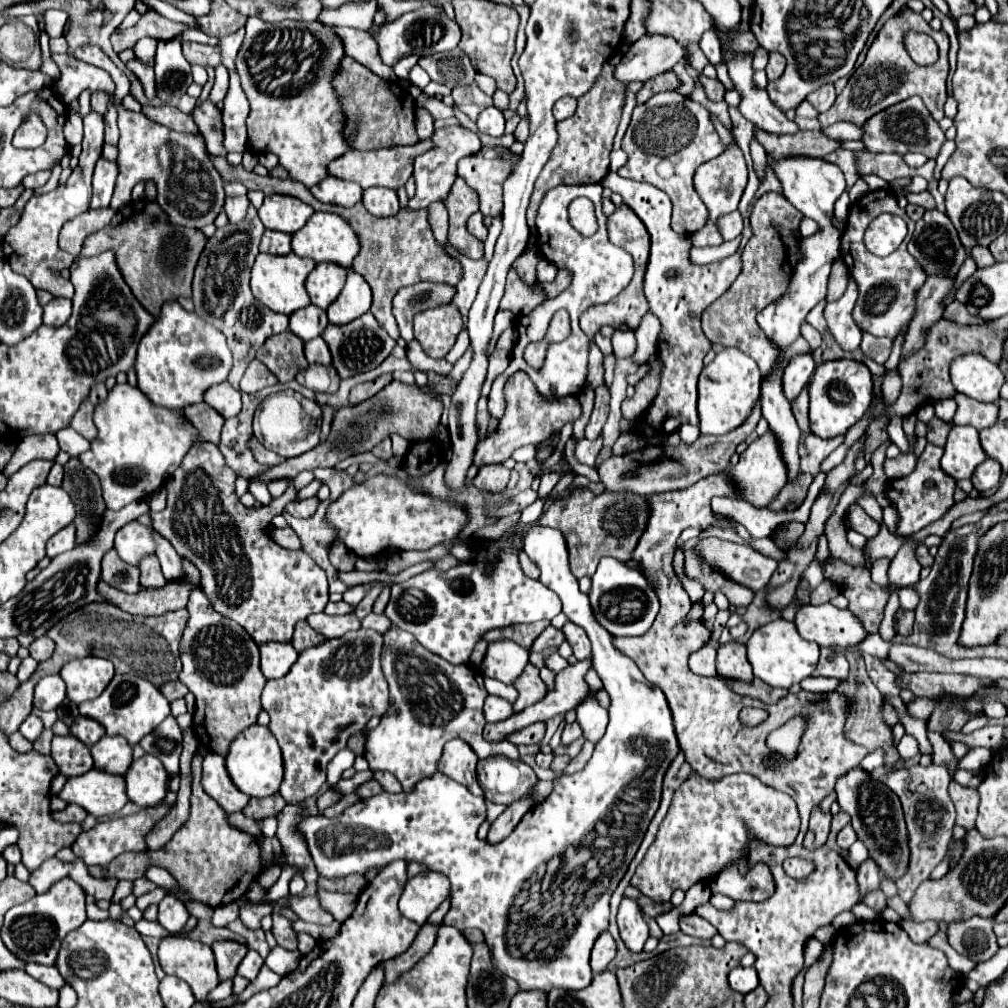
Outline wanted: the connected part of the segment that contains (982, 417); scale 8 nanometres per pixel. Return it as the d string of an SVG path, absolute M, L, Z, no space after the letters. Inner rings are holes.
M956 393L958 411L954 415L954 423L960 425L972 425L974 429L992 427L998 421L998 405L996 403L978 403L972 397Z

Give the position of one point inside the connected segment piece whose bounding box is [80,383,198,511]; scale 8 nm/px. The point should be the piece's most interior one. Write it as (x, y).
(138, 446)

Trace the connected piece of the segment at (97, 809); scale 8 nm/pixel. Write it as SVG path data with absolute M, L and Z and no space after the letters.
M90 769L82 777L68 779L58 797L62 797L66 803L84 807L96 817L114 815L128 803L124 777L110 775L102 769Z

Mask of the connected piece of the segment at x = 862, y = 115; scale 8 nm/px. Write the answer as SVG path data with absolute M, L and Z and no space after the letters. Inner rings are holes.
M906 9L904 15L890 17L882 29L878 31L874 43L870 45L864 63L852 73L848 79L848 85L838 95L836 103L830 111L820 113L818 121L822 127L834 125L838 121L864 125L874 113L880 113L882 109L888 109L894 103L900 103L908 97L918 95L924 105L928 107L930 115L940 121L944 117L944 103L946 103L946 77L948 77L948 35L944 31L934 31L920 13L914 13L912 9ZM906 29L916 29L926 35L930 35L936 45L940 47L940 59L930 67L918 67L914 61L910 61L900 37L906 33Z

